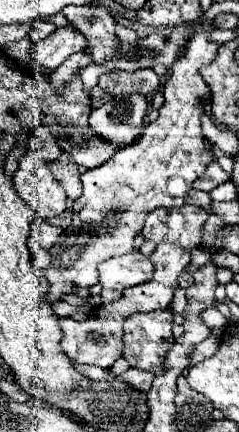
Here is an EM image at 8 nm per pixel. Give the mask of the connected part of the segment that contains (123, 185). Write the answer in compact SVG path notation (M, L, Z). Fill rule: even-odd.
M199 26L183 56L175 60L171 76L163 88L165 104L145 136L119 150L103 166L91 168L81 176L83 196L73 202L73 222L63 232L63 240L49 250L51 264L43 272L51 286L45 294L47 302L57 302L63 296L73 294L77 288L97 284L97 264L133 250L133 240L141 232L145 216L159 206L181 206L195 178L205 172L213 152L207 148L201 134L201 116L205 110L199 100L203 94L209 94L209 86L201 80L199 68L213 62L217 56L219 44L209 40L213 28L215 26Z

